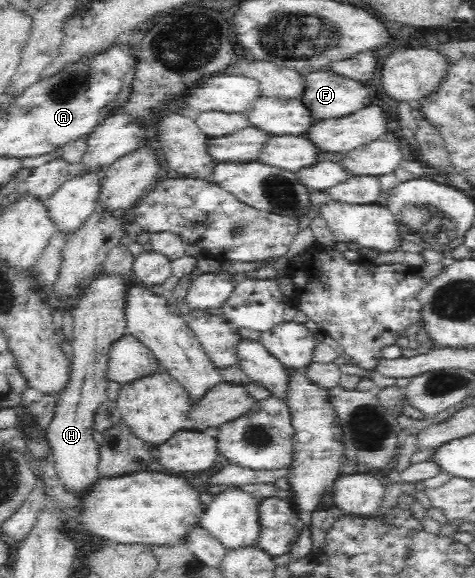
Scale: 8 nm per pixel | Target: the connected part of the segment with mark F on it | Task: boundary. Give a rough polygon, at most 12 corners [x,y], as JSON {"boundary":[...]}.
{"boundary":[[315,69],[301,103],[313,121],[372,105],[357,80]]}

